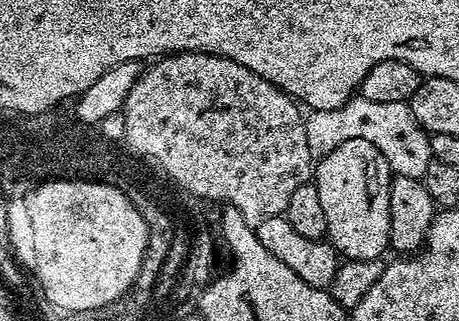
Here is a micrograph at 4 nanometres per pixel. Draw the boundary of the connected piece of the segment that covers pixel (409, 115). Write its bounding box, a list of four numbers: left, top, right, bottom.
[304,95,432,180]

